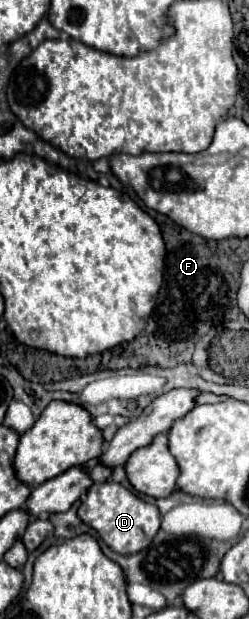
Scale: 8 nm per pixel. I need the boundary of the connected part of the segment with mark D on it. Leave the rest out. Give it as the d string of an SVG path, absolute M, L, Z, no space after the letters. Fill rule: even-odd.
M103 482L103 484L93 484L89 492L85 494L85 500L81 502L77 516L97 530L101 540L115 550L117 554L137 554L139 550L147 548L151 540L155 538L159 526L161 526L161 516L155 504L149 504L135 494L131 494L127 488L123 488L117 482Z

